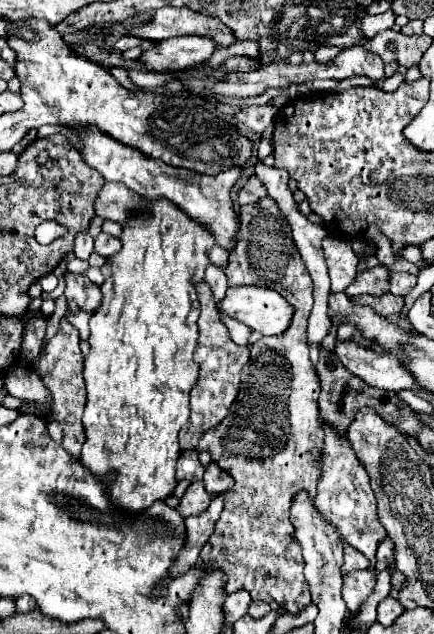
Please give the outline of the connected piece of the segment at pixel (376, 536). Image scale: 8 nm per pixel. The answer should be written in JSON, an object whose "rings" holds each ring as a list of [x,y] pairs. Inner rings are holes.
{"rings":[[[323,424],[323,430],[325,430],[325,442],[323,442],[325,446],[321,456],[321,478],[315,496],[315,506],[323,512],[323,516],[329,522],[337,526],[339,534],[347,540],[347,544],[363,552],[369,558],[371,568],[375,568],[377,544],[385,540],[387,534],[377,516],[377,504],[369,484],[369,476],[363,464],[359,464],[355,450],[351,450],[351,442],[347,442],[345,436],[339,436],[339,432],[331,428],[331,424]]]}

